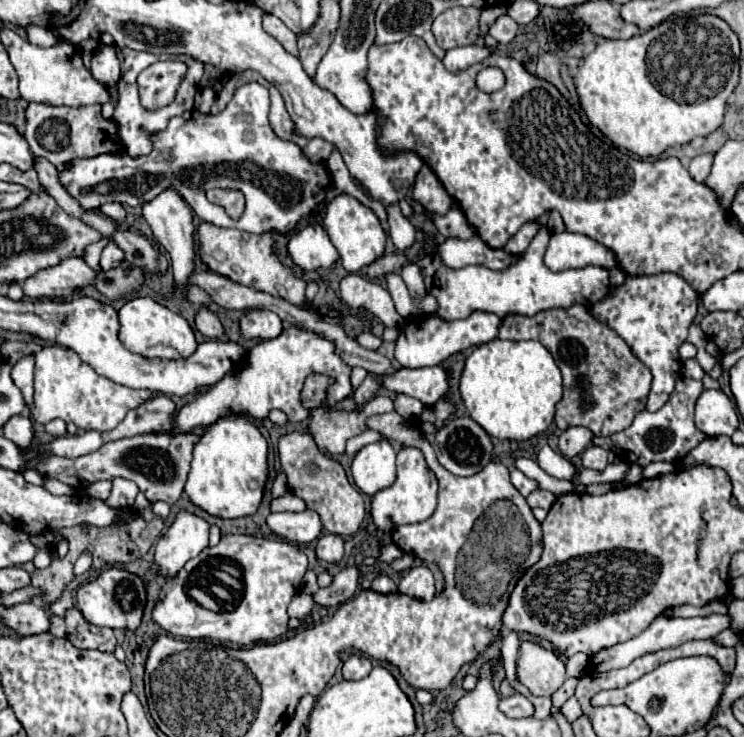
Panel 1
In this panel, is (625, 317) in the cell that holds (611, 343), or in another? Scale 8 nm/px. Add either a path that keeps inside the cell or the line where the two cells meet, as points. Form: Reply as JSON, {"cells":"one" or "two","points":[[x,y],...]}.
{"cells":"two","points":[[600,322],[606,323],[610,328],[613,328],[618,333],[618,336],[621,336],[626,341],[626,344],[630,346],[636,358],[645,365]]}

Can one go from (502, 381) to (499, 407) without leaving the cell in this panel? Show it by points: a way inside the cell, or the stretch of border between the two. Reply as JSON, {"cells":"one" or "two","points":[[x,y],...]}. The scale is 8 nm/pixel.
{"cells":"one","points":[[502,394]]}

